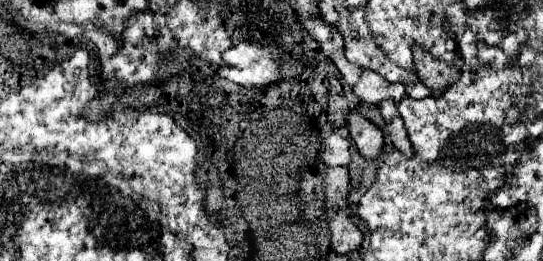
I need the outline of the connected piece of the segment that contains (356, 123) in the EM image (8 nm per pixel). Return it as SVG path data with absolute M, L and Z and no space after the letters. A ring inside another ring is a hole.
M349 113L347 115L347 129L349 129L349 135L361 155L365 155L367 159L375 159L381 153L383 133L379 127L375 127L371 121L367 121L363 115Z

